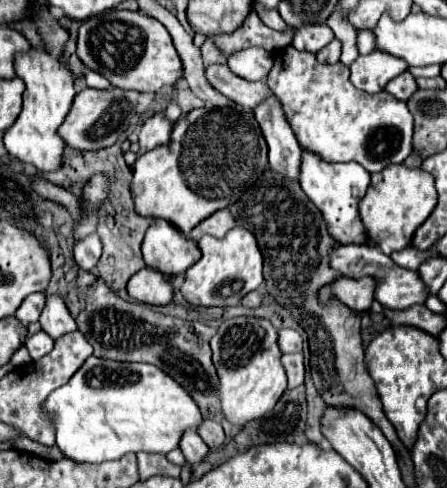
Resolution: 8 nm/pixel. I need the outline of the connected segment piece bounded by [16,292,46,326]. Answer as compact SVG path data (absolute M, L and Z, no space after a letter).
M40 292L40 294L30 294L26 300L24 300L24 304L22 304L22 308L16 312L16 318L24 324L24 326L28 326L30 322L38 322L38 318L40 318L40 312L42 312L42 308L44 308L44 294Z

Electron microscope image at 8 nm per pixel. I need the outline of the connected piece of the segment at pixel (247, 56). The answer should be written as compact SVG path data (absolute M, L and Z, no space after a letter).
M246 48L230 54L228 66L244 80L266 80L272 64L272 54L264 48Z

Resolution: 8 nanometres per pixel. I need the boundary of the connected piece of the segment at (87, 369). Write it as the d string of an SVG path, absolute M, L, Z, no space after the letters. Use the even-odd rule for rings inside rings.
M90 356L86 364L70 378L70 384L54 390L50 400L46 400L46 410L50 420L56 424L56 446L74 462L88 462L100 464L108 460L118 460L128 452L156 452L168 454L170 450L178 448L184 430L196 430L202 424L202 412L192 396L182 388L172 376L162 372L154 364L128 364L128 362L114 362ZM110 370L114 372L114 380L122 380L122 372L128 370L138 376L136 382L124 382L110 386Z

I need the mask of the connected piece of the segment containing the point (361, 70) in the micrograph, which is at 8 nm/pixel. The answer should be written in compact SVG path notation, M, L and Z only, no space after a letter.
M370 52L366 56L358 56L350 64L350 80L356 84L356 88L376 94L384 90L384 86L396 78L398 74L406 72L408 64L406 60L400 60L396 56L390 56L386 52Z

